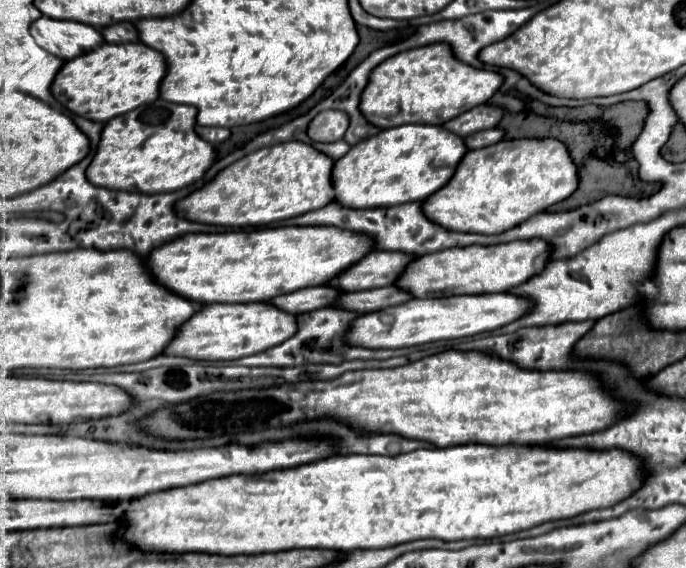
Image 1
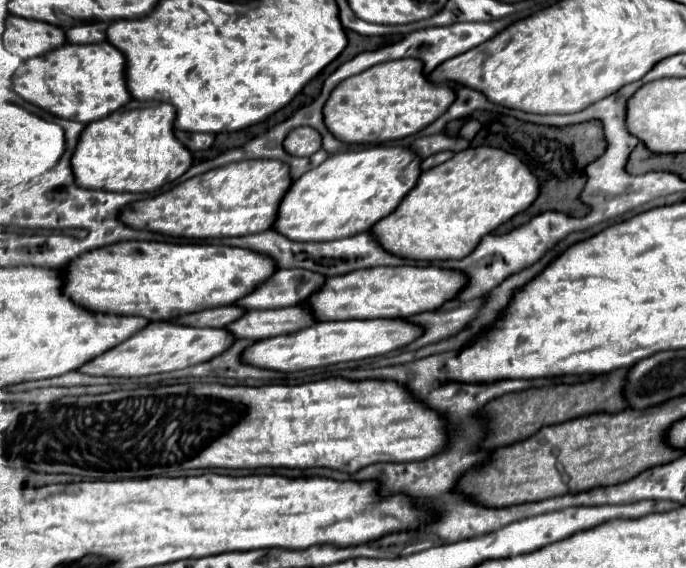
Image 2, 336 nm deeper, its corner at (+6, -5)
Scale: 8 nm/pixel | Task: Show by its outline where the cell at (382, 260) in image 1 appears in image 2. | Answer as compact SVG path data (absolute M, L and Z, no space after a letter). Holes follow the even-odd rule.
M301 268L277 270L271 280L265 280L251 296L239 300L239 306L247 310L267 310L267 308L287 308L309 298L315 290L323 286L325 278L317 272L307 272Z

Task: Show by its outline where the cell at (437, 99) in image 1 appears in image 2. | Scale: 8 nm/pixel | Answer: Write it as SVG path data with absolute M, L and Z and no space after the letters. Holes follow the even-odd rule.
M403 58L403 60L371 66L369 70L343 80L343 84L337 84L323 106L323 118L325 118L327 130L331 130L333 136L337 140L343 140L345 144L383 144L383 142L401 140L405 136L421 132L431 122L435 122L453 104L453 100L455 100L455 94L451 88L443 84L431 84L427 80L419 60Z

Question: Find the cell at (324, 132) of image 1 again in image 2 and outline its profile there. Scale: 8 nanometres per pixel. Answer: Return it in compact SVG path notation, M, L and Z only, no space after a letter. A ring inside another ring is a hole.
M301 126L287 134L283 140L283 148L291 156L311 156L321 148L321 136L313 128Z

